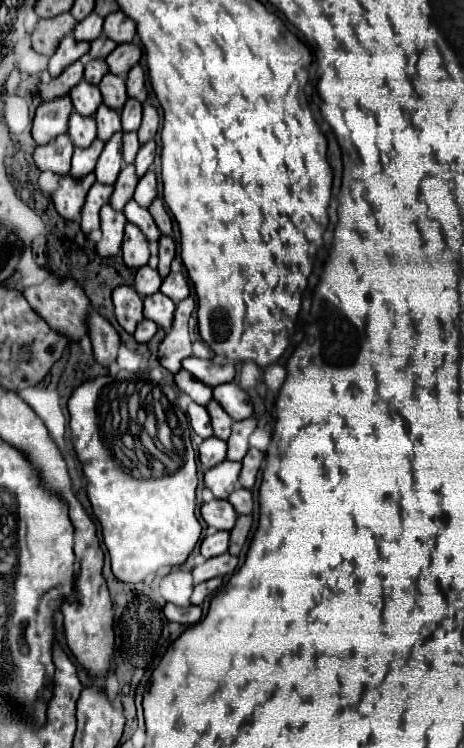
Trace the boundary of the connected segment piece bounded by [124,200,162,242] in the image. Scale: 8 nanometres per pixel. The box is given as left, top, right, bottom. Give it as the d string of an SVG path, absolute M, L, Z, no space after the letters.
M130 200L130 202L126 204L126 208L124 208L124 216L126 216L128 222L136 224L136 226L142 230L142 234L144 234L150 242L158 242L158 240L160 240L162 234L160 234L158 226L156 226L154 218L150 216L150 212L148 212L146 208L138 206L134 200Z

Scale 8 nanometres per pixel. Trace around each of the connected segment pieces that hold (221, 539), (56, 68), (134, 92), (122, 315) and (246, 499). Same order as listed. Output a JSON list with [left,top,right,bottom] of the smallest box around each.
[[200,532,230,558],[48,36,88,78],[126,64,148,102],[112,286,144,334],[228,488,252,514]]

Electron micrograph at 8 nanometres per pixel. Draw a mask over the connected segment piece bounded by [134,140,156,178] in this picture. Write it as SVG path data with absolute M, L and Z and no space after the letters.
M154 140L146 142L146 144L140 148L140 152L138 152L138 156L136 156L136 162L134 162L134 166L136 166L136 176L138 176L138 178L142 178L142 176L148 172L150 164L154 162L154 150L156 150Z

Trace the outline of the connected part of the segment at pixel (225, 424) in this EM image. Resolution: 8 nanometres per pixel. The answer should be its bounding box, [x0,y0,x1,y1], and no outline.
[206,400,232,440]

